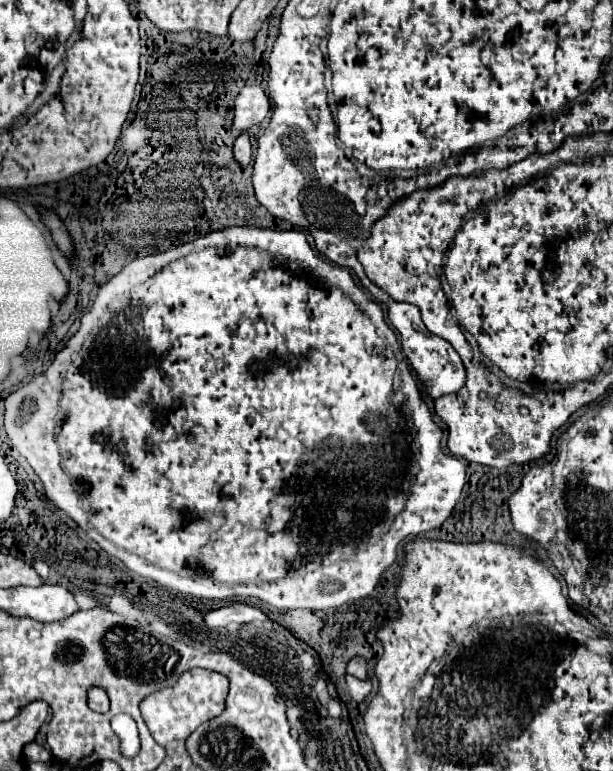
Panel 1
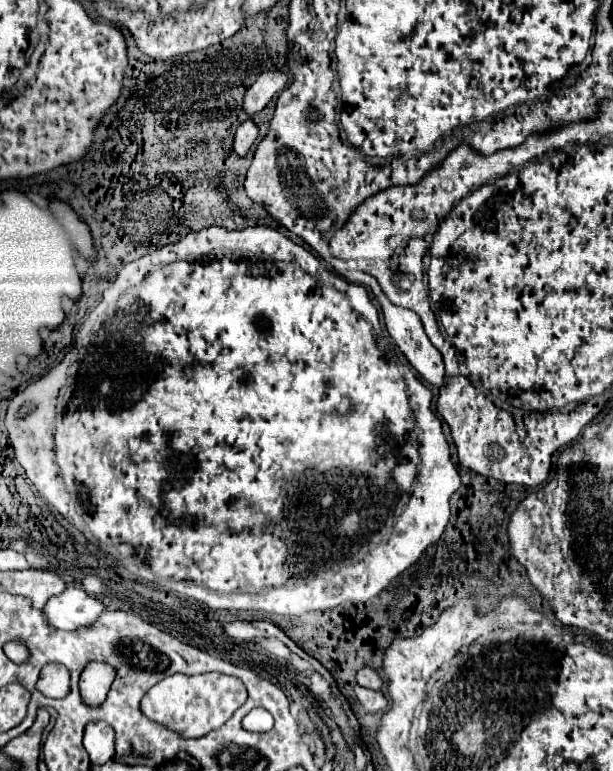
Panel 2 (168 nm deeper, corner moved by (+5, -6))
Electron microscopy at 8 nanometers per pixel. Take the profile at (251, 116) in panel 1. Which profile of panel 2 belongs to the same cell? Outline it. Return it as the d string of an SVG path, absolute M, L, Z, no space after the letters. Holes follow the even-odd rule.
M276 68L262 72L244 96L244 110L248 114L260 112L280 90L286 88L286 84L288 84L288 76L284 72L280 72Z

